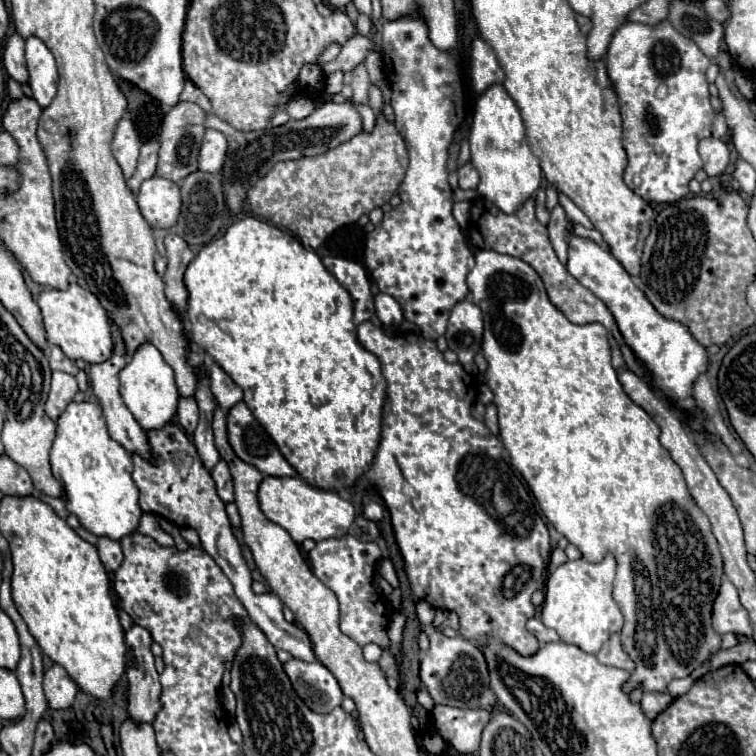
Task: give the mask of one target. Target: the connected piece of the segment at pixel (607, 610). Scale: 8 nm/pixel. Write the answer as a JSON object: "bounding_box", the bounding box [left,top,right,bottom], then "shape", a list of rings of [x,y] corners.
{"bounding_box":[541,555,623,653],"shape":[[[607,555],[601,563],[589,563],[585,559],[567,561],[549,573],[545,583],[545,601],[541,619],[547,627],[559,633],[559,639],[567,645],[577,645],[585,653],[597,653],[601,645],[623,627],[623,613],[613,601],[613,577],[615,559]]]}

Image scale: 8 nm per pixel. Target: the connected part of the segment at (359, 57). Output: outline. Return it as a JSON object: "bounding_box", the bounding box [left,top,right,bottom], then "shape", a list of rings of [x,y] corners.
{"bounding_box":[325,33,373,75],"shape":[[[355,33],[355,35],[343,45],[339,57],[337,57],[335,61],[331,61],[329,65],[325,65],[325,73],[331,75],[333,71],[343,71],[343,73],[353,71],[355,65],[359,65],[359,63],[365,61],[365,57],[367,57],[367,53],[369,53],[371,49],[373,49],[371,39],[365,37],[365,35]]]}

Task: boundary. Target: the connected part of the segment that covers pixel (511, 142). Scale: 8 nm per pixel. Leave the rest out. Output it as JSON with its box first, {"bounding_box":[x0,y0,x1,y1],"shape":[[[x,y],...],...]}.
{"bounding_box":[471,85,541,215],"shape":[[[503,85],[489,87],[475,105],[471,135],[471,163],[481,175],[481,183],[477,187],[479,195],[491,201],[499,211],[511,215],[515,213],[541,185],[541,165],[539,159],[531,153],[529,143],[525,139],[525,127],[521,113]]]}

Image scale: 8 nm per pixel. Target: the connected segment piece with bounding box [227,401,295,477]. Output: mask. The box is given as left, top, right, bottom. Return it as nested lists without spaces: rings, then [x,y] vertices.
[[[243,401],[229,411],[227,429],[229,443],[239,459],[257,467],[263,475],[295,477],[295,469],[287,463],[275,441],[267,435]]]

